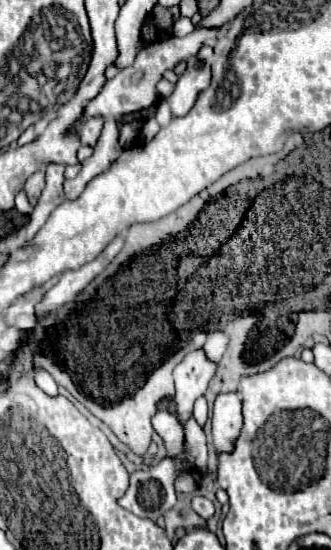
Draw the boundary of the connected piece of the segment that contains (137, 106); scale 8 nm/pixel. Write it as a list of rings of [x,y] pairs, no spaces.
[[[195,28],[185,38],[175,38],[173,36],[169,40],[155,42],[149,48],[143,48],[139,52],[139,56],[135,58],[135,64],[133,66],[119,70],[119,74],[101,88],[99,96],[95,96],[95,100],[89,100],[87,102],[87,108],[83,108],[83,122],[89,116],[91,118],[95,118],[95,116],[119,118],[119,116],[125,116],[125,114],[131,114],[131,112],[139,112],[143,108],[149,108],[155,102],[155,98],[157,98],[157,82],[163,80],[165,70],[173,70],[179,62],[183,62],[189,56],[193,56],[195,52],[199,52],[199,48],[207,44],[207,40],[213,40],[215,42],[219,34],[221,34],[221,28],[219,28],[219,32],[207,32],[207,28]]]

